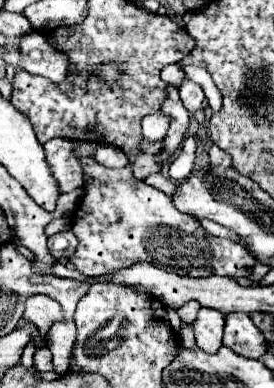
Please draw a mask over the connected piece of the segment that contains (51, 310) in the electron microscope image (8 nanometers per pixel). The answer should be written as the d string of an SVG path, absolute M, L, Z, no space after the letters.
M34 294L34 296L28 296L22 318L34 322L38 326L38 330L40 330L41 337L44 338L48 328L56 320L62 320L62 310L60 310L60 304L54 302L50 296Z

